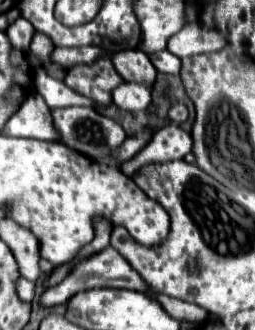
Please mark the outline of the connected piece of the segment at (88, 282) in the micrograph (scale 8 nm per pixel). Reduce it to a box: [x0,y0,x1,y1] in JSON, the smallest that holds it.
[41,246,145,308]

